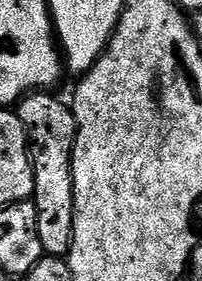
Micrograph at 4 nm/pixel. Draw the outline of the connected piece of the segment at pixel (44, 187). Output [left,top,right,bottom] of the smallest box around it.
[18,92,76,256]

